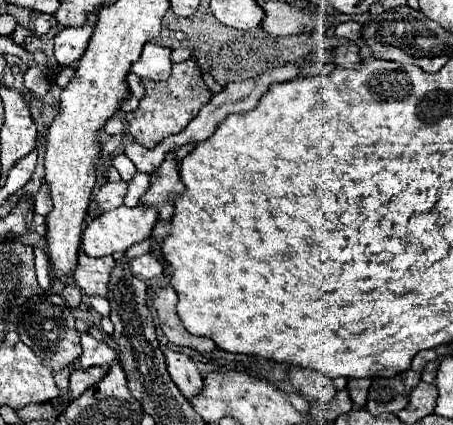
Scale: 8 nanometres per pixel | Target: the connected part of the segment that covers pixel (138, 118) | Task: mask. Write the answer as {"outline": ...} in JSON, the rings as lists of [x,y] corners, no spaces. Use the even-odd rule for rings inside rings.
{"outline":[[[193,59],[175,63],[167,81],[143,81],[145,95],[139,99],[139,107],[125,115],[125,125],[135,139],[143,139],[143,147],[155,149],[167,135],[177,135],[187,123],[197,117],[199,109],[209,103],[211,93],[201,77],[201,71]]]}

